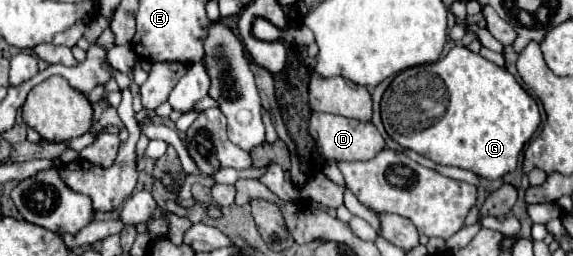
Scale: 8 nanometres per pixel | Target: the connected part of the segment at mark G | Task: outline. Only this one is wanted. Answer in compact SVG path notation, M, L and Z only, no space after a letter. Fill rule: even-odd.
M455 45L443 59L399 73L383 93L381 117L385 131L401 147L421 153L437 165L455 165L485 179L499 179L505 173L515 171L523 145L531 139L541 123L537 103L535 107L531 105L533 99L529 93L507 69L493 65L463 45Z

